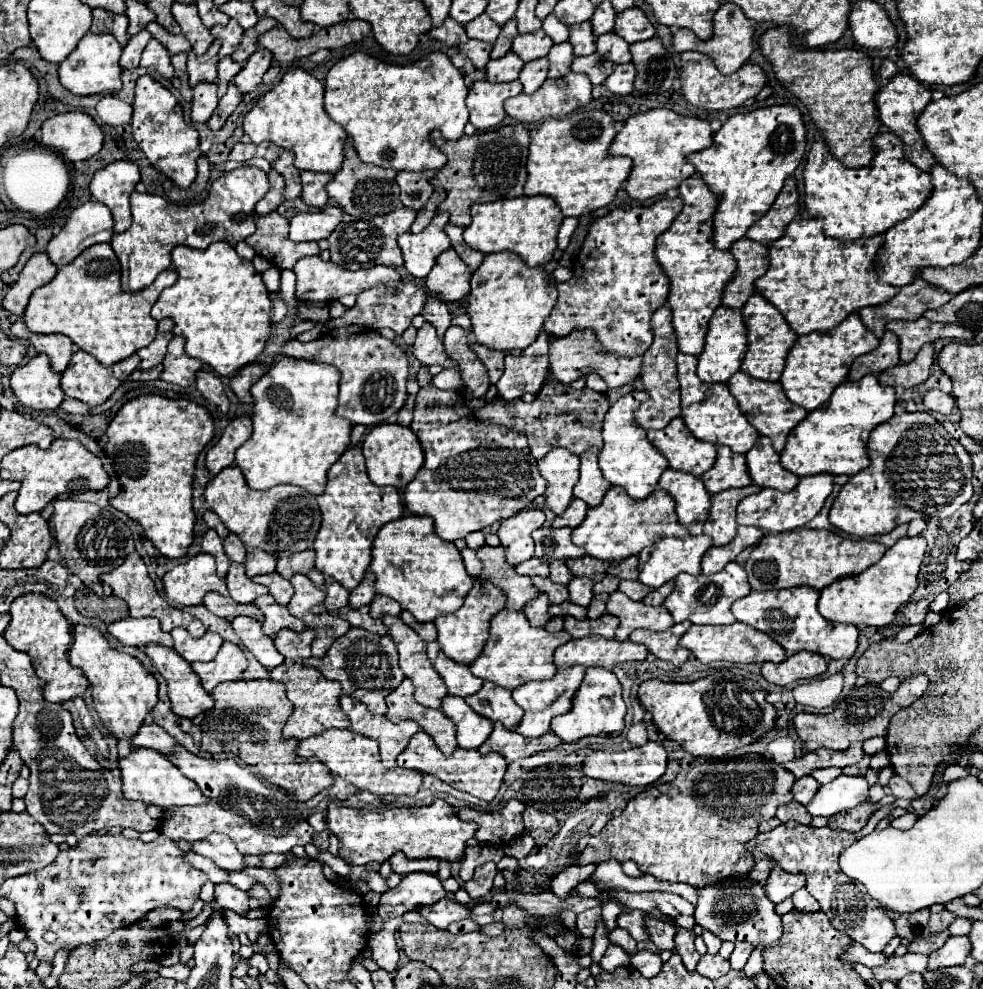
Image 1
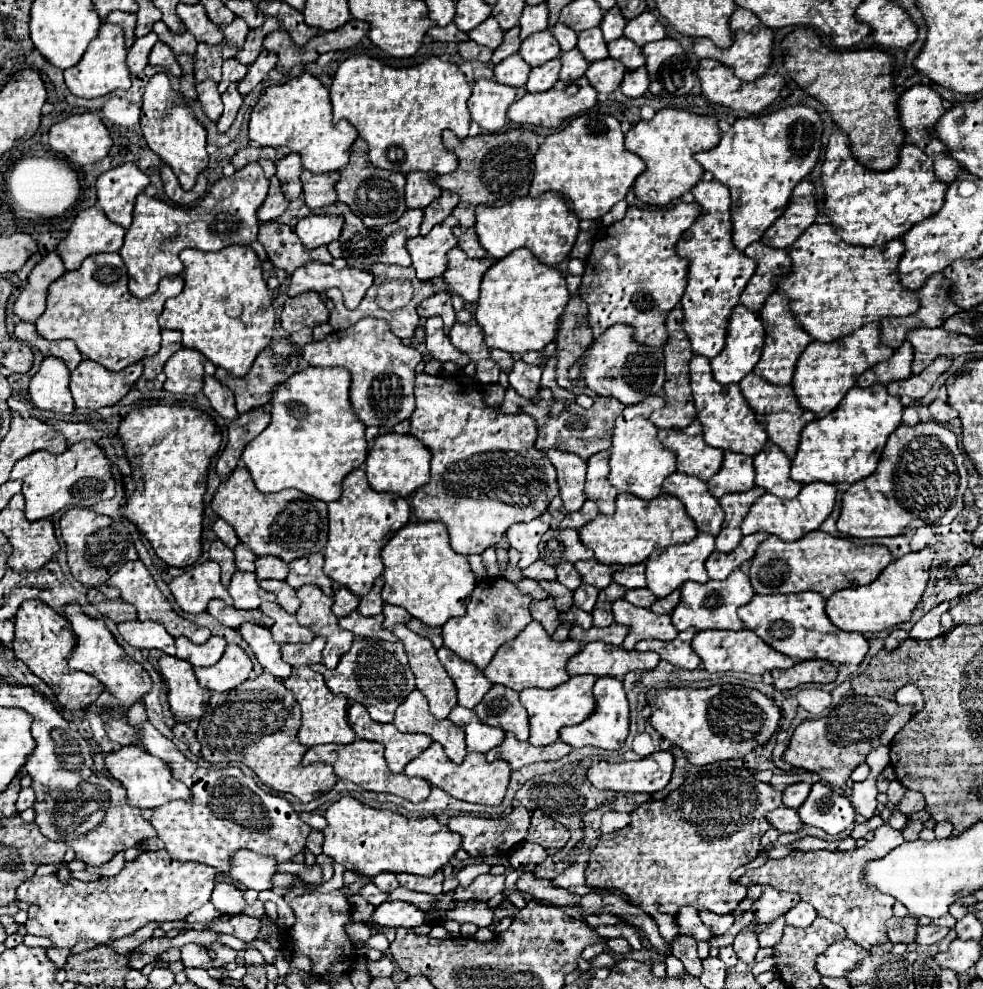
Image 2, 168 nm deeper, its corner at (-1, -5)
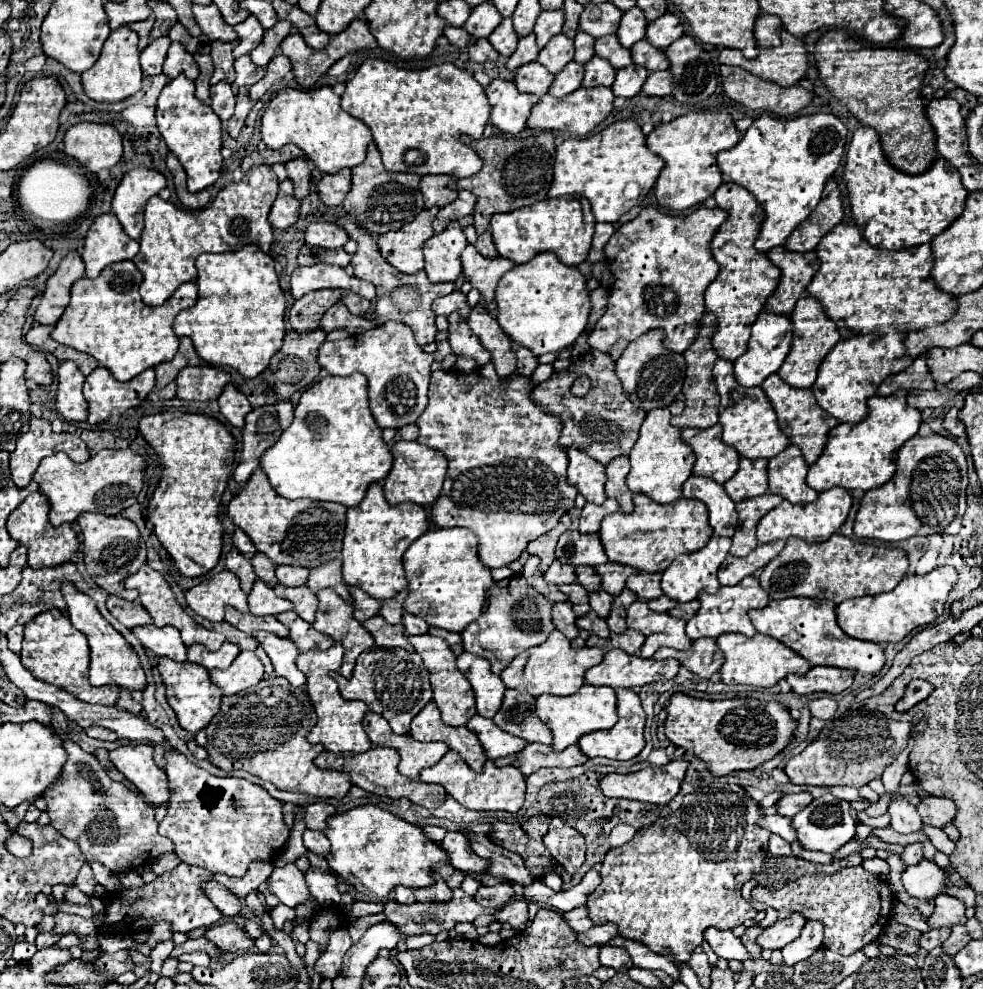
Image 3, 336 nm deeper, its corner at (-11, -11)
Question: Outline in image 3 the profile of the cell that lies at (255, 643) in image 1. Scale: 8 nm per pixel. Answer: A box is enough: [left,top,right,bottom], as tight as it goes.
[255,633,307,687]

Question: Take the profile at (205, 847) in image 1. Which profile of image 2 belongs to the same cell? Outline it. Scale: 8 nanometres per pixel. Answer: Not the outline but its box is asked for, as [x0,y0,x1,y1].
[229,849,275,889]

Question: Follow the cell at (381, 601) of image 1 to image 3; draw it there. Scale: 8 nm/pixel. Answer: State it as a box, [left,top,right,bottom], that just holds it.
[403,613,429,635]

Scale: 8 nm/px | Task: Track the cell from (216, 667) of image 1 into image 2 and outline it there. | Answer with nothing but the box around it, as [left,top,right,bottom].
[195,645,251,693]

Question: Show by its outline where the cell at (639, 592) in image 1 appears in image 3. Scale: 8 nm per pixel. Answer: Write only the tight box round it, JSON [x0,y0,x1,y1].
[647,595,675,613]

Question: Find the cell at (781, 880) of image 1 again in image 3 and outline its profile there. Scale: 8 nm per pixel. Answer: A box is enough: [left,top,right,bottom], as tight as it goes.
[757,913,805,949]

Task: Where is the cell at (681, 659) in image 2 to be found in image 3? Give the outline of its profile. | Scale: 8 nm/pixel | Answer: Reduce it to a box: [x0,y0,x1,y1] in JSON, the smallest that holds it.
[653,637,723,679]

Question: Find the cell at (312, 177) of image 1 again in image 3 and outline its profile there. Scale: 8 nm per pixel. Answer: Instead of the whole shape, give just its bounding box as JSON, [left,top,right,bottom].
[313,169,351,207]

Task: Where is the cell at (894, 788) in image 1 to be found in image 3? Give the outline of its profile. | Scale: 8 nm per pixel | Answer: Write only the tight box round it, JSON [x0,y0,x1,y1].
[917,797,957,829]

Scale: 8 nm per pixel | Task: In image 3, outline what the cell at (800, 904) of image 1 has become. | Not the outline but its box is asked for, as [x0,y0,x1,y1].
[783,921,823,967]

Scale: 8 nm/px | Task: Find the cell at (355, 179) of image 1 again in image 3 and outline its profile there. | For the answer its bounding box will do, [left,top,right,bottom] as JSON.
[343,143,423,235]

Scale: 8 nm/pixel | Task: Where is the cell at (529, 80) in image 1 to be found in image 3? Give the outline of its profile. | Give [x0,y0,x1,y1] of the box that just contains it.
[549,61,585,97]

